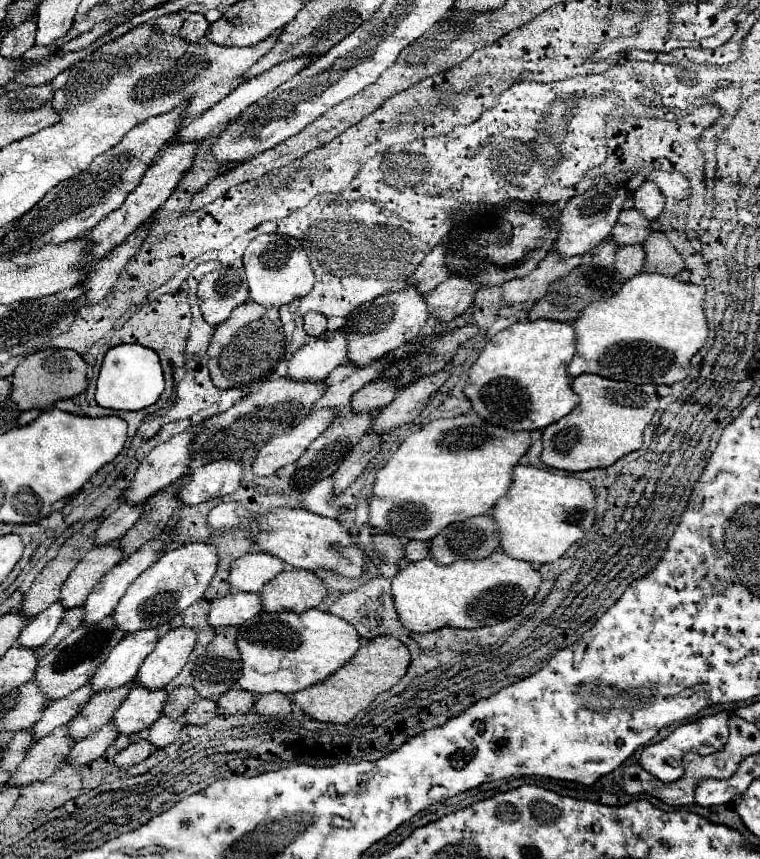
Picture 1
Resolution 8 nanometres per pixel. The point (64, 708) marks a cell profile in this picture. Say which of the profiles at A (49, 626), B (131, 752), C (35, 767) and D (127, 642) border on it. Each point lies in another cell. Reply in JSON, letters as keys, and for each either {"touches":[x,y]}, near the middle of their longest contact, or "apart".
{"A":"apart","B":"apart","C":{"touches":[49,732]},"D":{"touches":[91,687]}}

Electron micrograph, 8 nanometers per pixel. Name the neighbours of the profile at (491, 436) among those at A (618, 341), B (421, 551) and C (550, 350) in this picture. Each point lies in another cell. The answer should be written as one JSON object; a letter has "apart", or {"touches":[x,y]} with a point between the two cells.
{"A":"apart","B":{"touches":[417,539]},"C":{"touches":[497,426]}}

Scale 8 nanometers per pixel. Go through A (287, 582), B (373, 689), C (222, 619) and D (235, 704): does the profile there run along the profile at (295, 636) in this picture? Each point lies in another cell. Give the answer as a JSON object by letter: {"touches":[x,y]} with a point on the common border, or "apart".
{"A":{"touches":[290,611]},"B":{"touches":[340,667]},"C":{"touches":[249,619]},"D":{"touches":[246,690]}}

